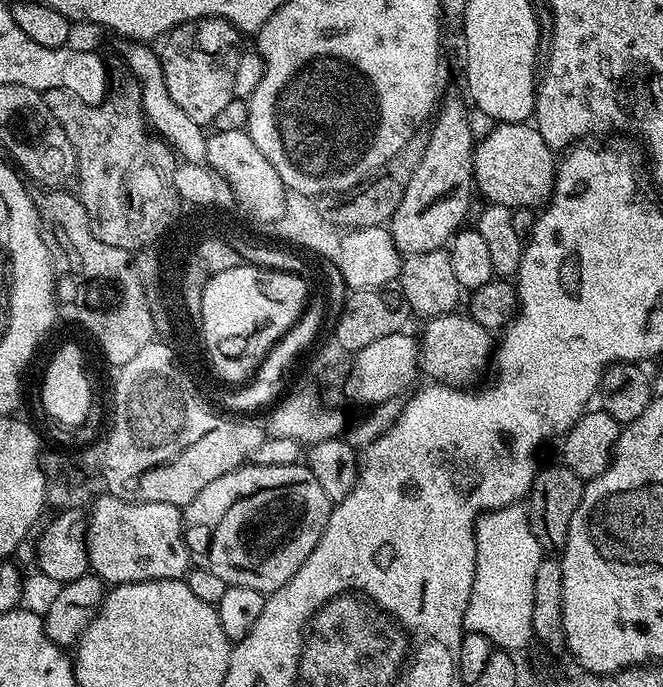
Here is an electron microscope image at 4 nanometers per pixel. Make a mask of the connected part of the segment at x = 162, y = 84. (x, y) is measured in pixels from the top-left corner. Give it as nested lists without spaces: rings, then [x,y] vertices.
[[[128,42],[123,46],[125,47],[124,60],[128,63],[129,70],[136,75],[137,82],[144,87],[141,92],[138,92],[138,99],[147,123],[151,125],[163,143],[171,147],[173,153],[181,161],[203,165],[206,158],[208,136],[202,125],[194,122],[194,118],[190,118],[190,114],[186,114],[186,110],[182,110],[182,106],[178,106],[178,102],[174,102],[174,98],[170,98],[170,90],[166,90],[166,78],[162,74],[159,51],[144,42]]]

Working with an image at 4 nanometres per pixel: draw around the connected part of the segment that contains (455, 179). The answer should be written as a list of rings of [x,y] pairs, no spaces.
[[[456,96],[448,97],[445,102],[443,99],[433,119],[432,130],[427,133],[422,162],[418,164],[414,177],[410,178],[398,210],[392,215],[388,229],[402,254],[428,253],[444,248],[465,223],[470,196],[474,194],[472,176],[476,145],[469,126],[469,107],[465,104]]]

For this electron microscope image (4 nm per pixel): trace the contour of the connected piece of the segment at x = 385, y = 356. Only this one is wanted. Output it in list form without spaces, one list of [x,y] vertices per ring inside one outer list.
[[[407,331],[386,334],[386,338],[377,338],[370,342],[370,346],[355,353],[353,360],[356,361],[344,384],[344,392],[350,399],[366,406],[378,405],[395,396],[403,397],[417,383],[415,380],[420,366],[420,345],[415,335],[408,335]]]

